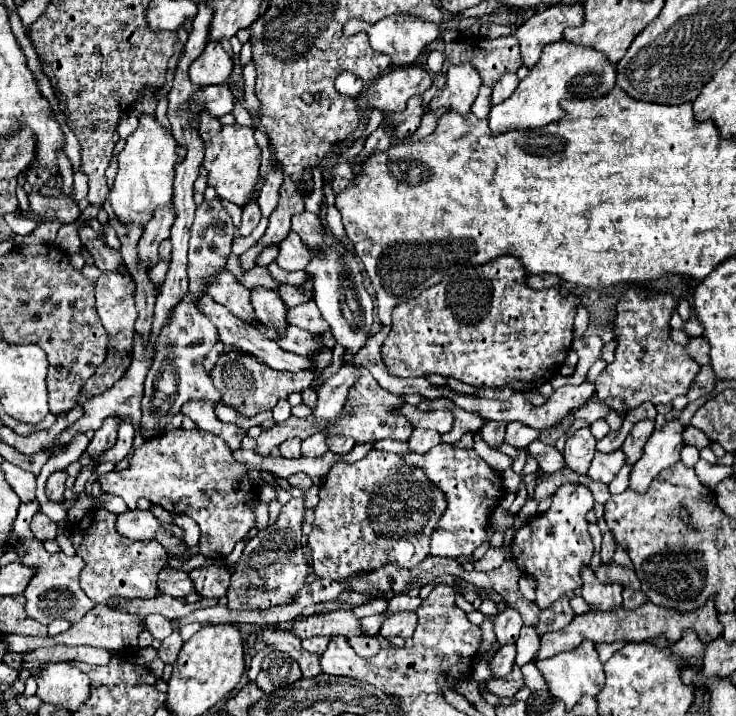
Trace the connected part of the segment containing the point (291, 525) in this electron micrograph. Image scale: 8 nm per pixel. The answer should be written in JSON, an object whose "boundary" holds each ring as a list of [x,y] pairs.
{"boundary":[[[303,497],[291,499],[281,507],[281,529],[261,529],[253,539],[245,543],[245,553],[237,561],[227,591],[227,607],[233,609],[267,609],[271,605],[289,603],[293,595],[305,585],[307,563],[301,547],[301,523],[303,523]]]}

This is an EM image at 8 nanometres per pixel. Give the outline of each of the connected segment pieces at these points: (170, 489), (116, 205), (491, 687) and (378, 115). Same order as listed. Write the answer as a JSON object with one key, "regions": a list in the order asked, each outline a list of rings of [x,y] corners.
{"regions":[[[[173,429],[173,431],[163,431],[155,439],[147,439],[139,449],[133,451],[127,469],[111,471],[101,477],[101,487],[105,493],[119,495],[129,509],[135,509],[139,499],[149,499],[153,505],[169,507],[171,513],[191,515],[201,527],[199,553],[211,559],[223,559],[233,551],[235,543],[241,541],[251,527],[255,527],[255,515],[253,515],[255,485],[245,477],[245,471],[247,467],[243,467],[231,457],[231,449],[217,435],[211,435],[209,431],[203,429],[195,429],[195,431]]],[[[141,115],[139,127],[127,137],[125,149],[119,153],[119,171],[109,191],[109,203],[121,225],[147,225],[159,207],[167,207],[173,199],[175,163],[183,159],[183,149],[177,147],[173,135],[163,129],[155,117]]],[[[515,663],[515,667],[512,668],[511,673],[507,677],[493,677],[493,679],[487,679],[485,683],[485,689],[493,695],[497,695],[499,699],[503,697],[513,697],[517,693],[517,689],[523,685],[523,679],[521,679],[521,671],[519,671],[519,665]]],[[[371,111],[371,115],[369,115],[369,121],[367,121],[367,127],[363,129],[363,139],[367,137],[367,135],[371,135],[371,131],[375,131],[379,125],[381,125],[381,121],[383,121],[383,113],[381,111]]]]}

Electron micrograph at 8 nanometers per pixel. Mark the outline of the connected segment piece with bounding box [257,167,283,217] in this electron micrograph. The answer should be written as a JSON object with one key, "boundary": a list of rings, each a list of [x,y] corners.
{"boundary":[[[275,167],[275,173],[267,175],[265,185],[263,185],[263,189],[261,189],[259,197],[257,197],[257,203],[261,207],[263,217],[267,217],[267,215],[271,215],[275,211],[275,207],[279,203],[279,187],[281,187],[281,183],[283,183],[283,173],[279,173],[279,169]]]}

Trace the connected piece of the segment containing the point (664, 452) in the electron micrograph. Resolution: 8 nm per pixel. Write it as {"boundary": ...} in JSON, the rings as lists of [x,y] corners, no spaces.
{"boundary":[[[669,421],[663,429],[653,431],[651,439],[645,445],[643,457],[633,465],[633,471],[629,475],[629,489],[635,493],[647,491],[655,475],[659,471],[675,465],[679,461],[679,451],[685,445],[683,443],[683,425],[679,421]]]}

